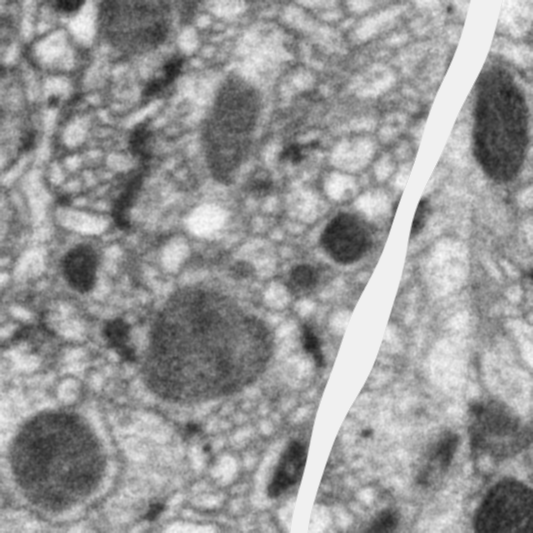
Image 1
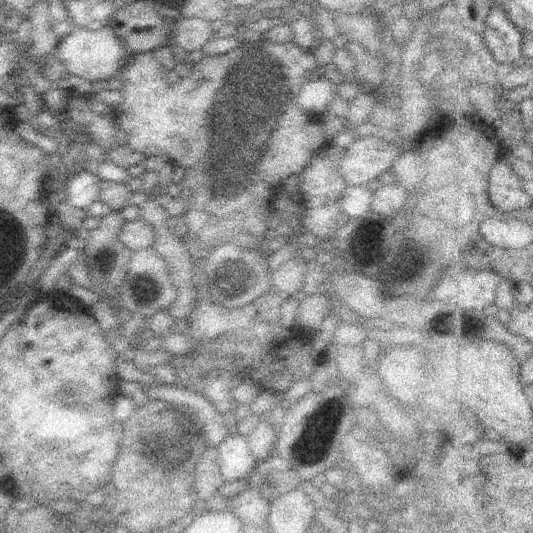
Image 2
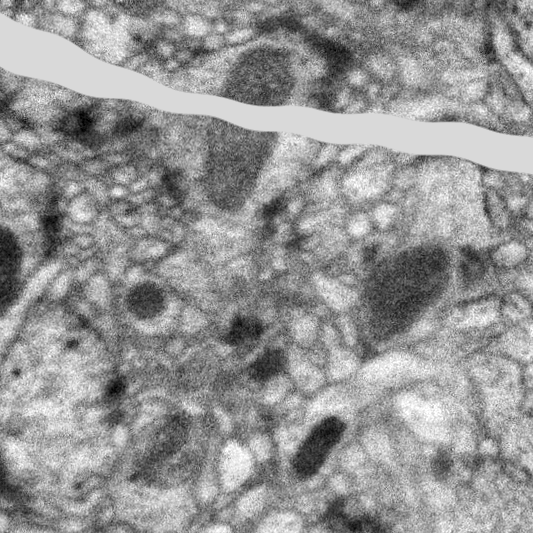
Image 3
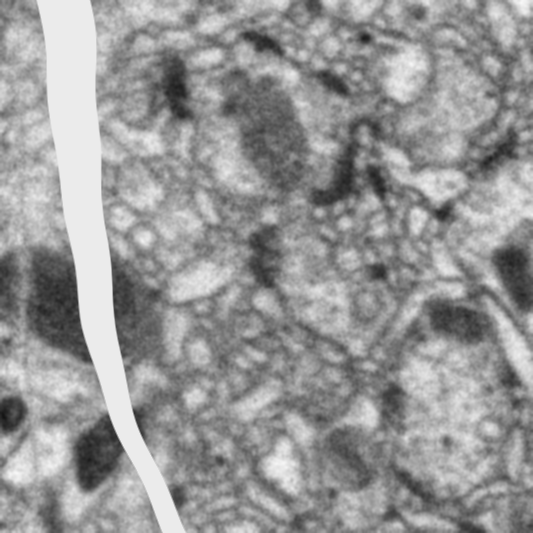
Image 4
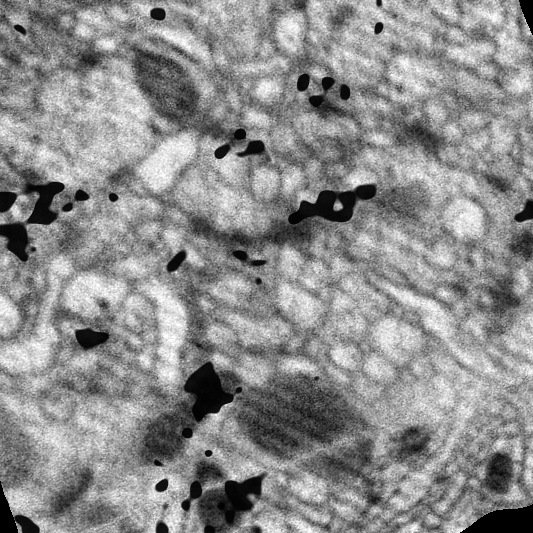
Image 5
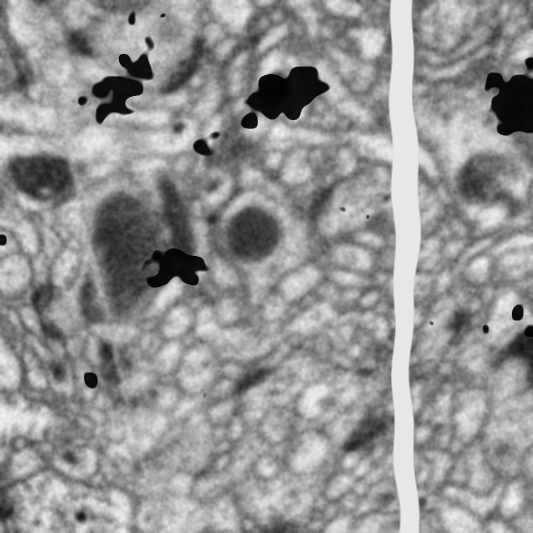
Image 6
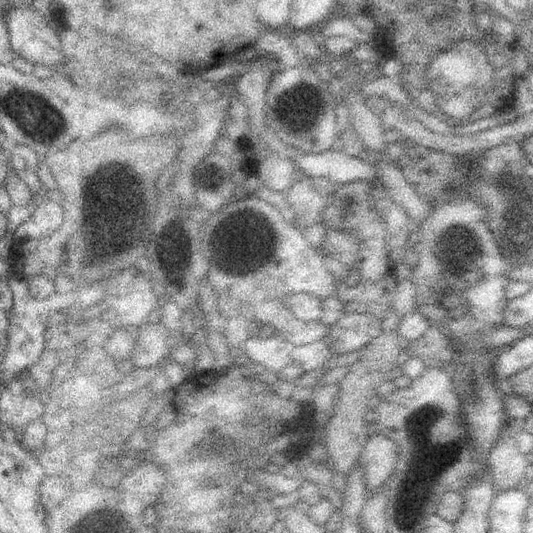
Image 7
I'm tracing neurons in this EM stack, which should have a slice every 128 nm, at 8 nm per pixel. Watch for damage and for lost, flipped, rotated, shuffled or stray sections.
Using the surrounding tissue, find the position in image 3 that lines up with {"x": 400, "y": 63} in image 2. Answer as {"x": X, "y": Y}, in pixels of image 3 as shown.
{"x": 403, "y": 51}

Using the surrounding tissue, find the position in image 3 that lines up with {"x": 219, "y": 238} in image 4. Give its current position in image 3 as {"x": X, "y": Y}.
{"x": 287, "y": 232}

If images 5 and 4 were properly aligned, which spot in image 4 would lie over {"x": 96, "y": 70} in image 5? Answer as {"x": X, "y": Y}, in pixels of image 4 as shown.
{"x": 492, "y": 384}

